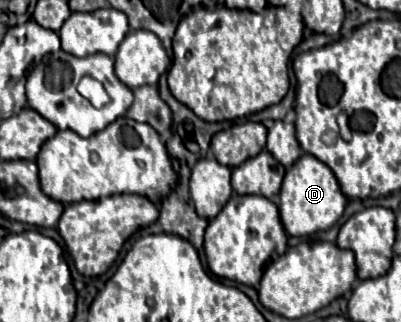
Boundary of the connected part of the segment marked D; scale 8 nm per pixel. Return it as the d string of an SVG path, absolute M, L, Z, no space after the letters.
M300 156L292 168L286 170L280 188L280 220L290 236L308 236L320 230L328 230L344 214L346 196L342 194L332 170L314 156Z

